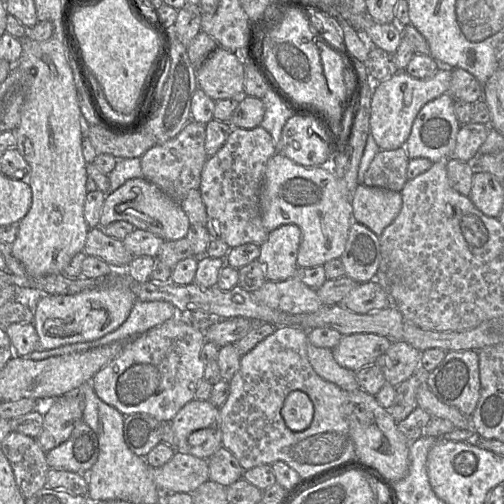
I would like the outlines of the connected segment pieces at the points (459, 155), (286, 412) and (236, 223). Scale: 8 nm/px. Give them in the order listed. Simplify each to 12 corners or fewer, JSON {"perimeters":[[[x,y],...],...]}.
{"perimeters":[[[461,125],[452,157],[470,162],[479,154],[489,125]],[[291,391],[282,406],[293,431],[307,429],[314,415],[309,396]],[[234,128],[199,191],[211,239],[261,245],[260,192],[276,148]]]}

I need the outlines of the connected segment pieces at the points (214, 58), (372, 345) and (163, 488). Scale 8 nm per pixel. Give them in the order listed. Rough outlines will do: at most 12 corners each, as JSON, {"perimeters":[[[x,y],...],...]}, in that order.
{"perimeters":[[[218,46],[196,68],[198,88],[214,101],[244,93],[244,57]],[[374,333],[342,335],[331,350],[340,366],[374,364],[391,343]],[[176,451],[150,467],[162,494],[192,493],[209,480],[208,459]]]}

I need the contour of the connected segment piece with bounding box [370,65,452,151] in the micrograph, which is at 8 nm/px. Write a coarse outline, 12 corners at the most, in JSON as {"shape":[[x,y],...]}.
{"shape":[[452,69],[375,83],[370,134],[405,147],[421,108],[449,91]]}

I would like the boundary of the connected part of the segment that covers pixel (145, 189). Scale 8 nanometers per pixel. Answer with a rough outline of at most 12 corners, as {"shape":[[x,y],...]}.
{"shape":[[144,177],[106,193],[98,227],[119,220],[165,241],[186,237],[180,202]]}

